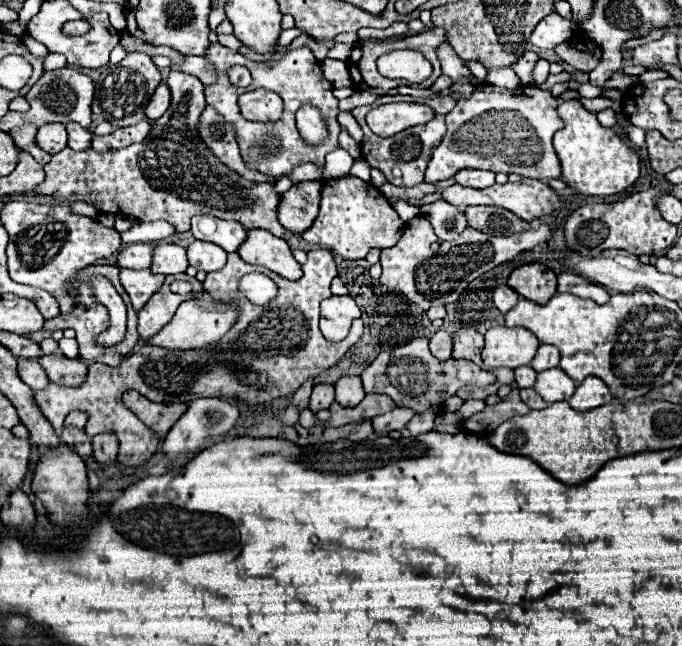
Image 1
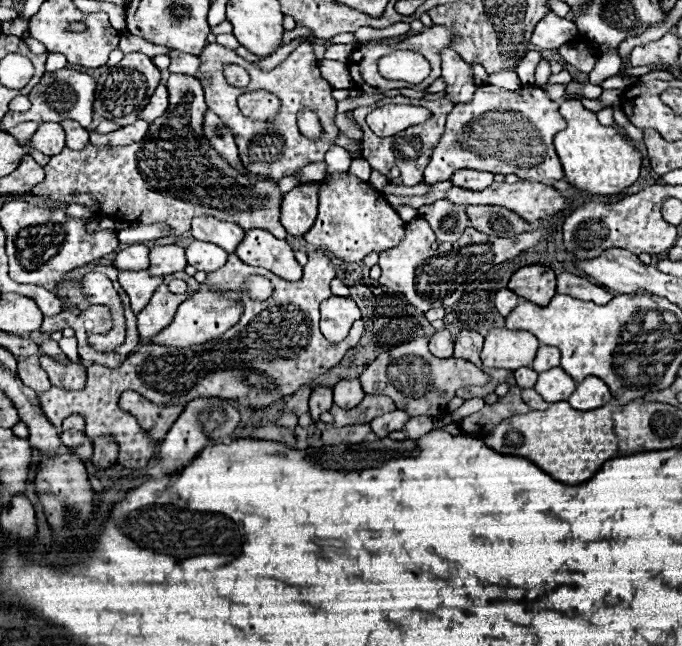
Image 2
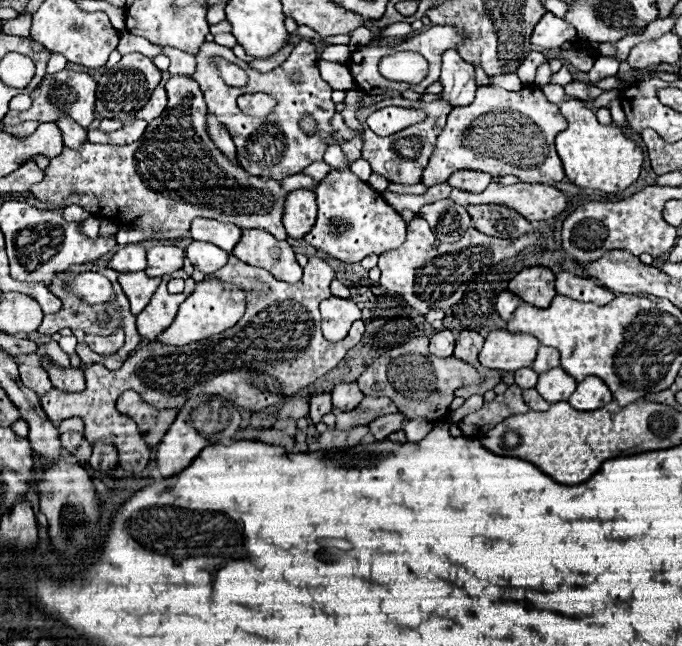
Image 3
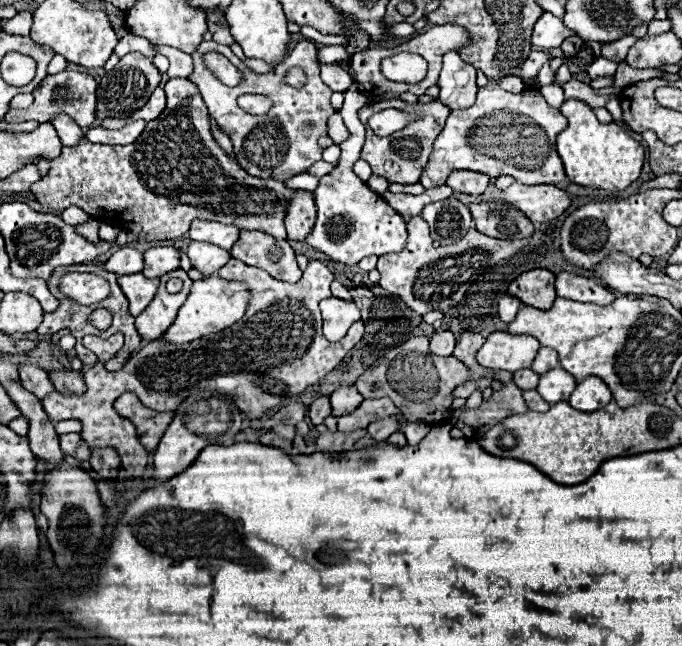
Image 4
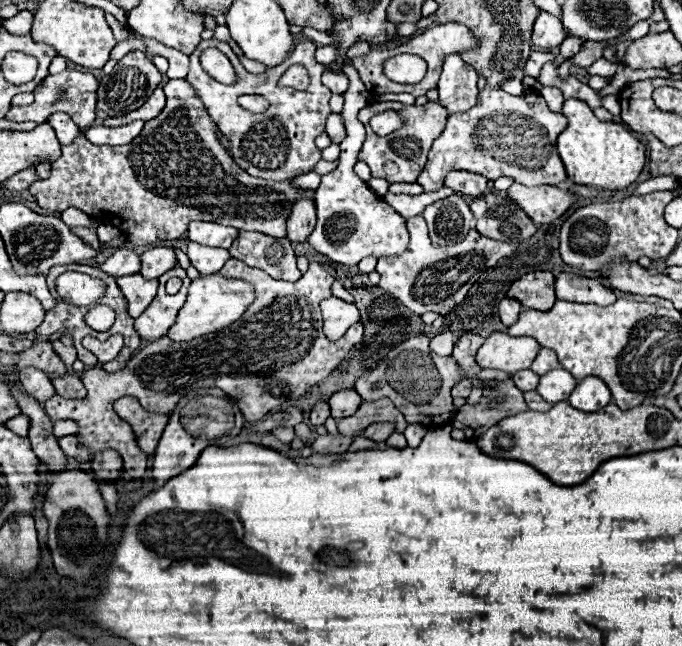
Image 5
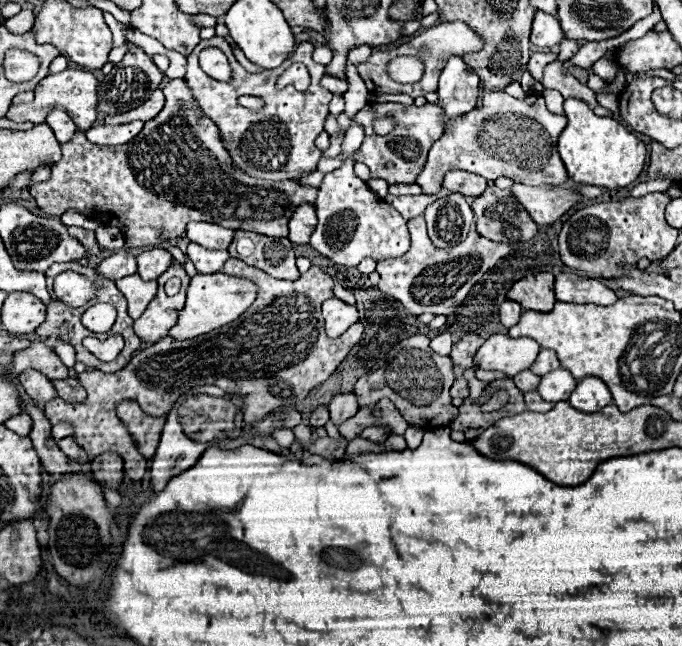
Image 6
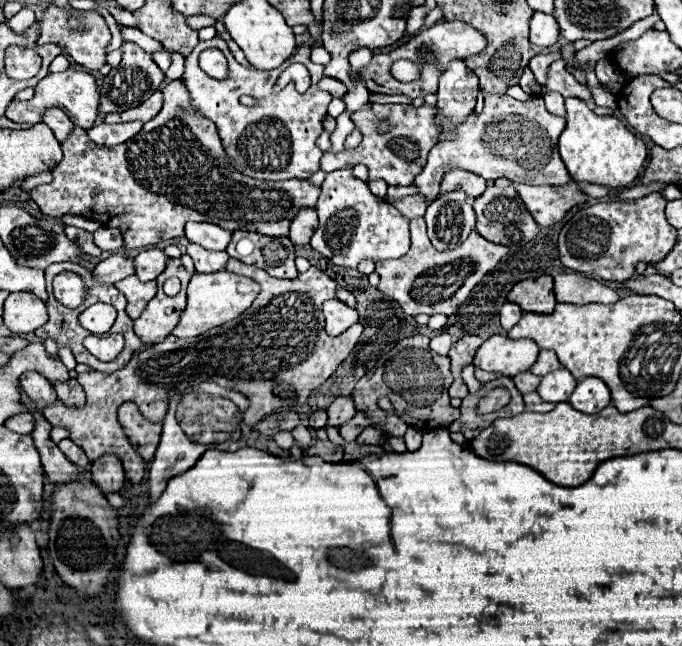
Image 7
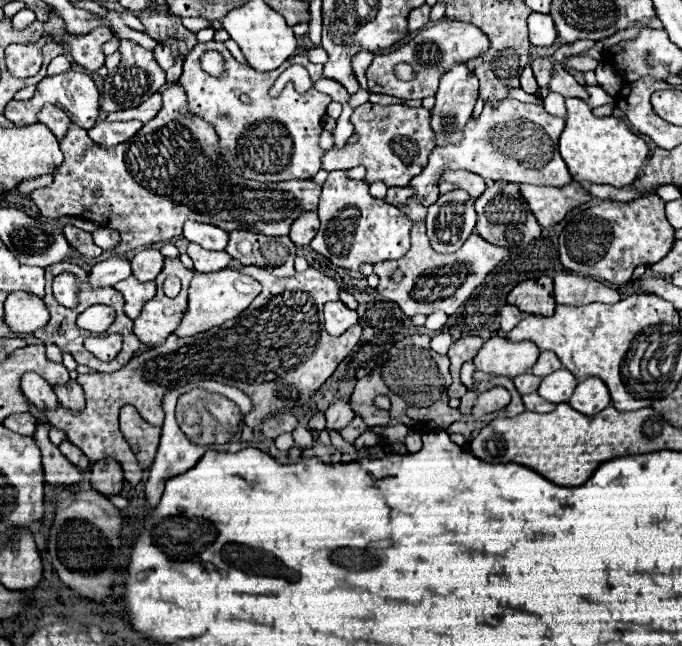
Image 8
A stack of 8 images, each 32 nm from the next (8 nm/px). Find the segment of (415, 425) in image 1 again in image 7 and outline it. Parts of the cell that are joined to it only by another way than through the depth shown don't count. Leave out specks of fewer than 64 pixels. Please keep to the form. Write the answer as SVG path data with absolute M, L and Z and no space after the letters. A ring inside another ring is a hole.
M408 428L406 436L404 436L404 442L408 446L408 450L418 450L420 448L420 442L422 442L422 432L416 430L416 428Z

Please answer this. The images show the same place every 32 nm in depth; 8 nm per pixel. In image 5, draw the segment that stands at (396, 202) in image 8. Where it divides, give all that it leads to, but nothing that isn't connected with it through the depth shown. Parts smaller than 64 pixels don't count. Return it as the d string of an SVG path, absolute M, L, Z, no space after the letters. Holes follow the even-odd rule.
M390 184L390 192L392 194L422 194L422 186L420 184Z

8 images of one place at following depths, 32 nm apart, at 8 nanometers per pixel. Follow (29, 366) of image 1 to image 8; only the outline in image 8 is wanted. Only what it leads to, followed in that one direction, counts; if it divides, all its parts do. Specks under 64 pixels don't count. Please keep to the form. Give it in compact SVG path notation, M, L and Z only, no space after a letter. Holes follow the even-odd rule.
M26 372L22 376L22 392L30 400L30 404L34 408L38 408L40 412L58 408L58 398L56 398L54 390L34 372Z

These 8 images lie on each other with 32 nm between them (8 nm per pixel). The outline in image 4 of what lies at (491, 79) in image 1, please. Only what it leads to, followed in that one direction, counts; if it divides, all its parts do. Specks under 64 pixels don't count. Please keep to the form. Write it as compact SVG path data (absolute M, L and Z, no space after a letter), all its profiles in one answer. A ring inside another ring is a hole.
M506 76L506 78L502 78L502 80L498 82L498 86L504 88L504 90L508 90L508 92L522 92L522 90L524 90L522 80L516 78L516 76Z

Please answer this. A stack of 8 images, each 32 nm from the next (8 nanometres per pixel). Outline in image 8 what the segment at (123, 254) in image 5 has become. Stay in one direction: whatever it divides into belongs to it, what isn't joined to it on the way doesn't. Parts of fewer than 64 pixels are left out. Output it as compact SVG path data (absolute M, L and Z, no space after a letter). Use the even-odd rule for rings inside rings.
M118 256L108 258L104 262L98 262L96 266L92 266L90 276L88 276L88 284L92 288L104 288L104 286L114 286L116 282L124 280L132 276L132 268L130 268L130 260L122 260Z

